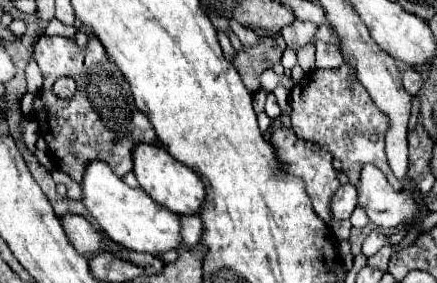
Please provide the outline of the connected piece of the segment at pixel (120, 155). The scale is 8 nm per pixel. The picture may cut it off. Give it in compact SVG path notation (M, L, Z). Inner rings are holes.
M41 35L33 47L33 57L43 75L43 89L35 99L35 117L39 133L47 141L49 153L57 167L75 183L81 183L89 161L105 161L117 177L133 171L131 151L137 143L159 145L149 119L135 107L127 79L115 63L109 63L101 41L91 35L87 47L79 47L75 37ZM59 77L71 77L77 89L71 99L59 99L53 93L53 83Z

